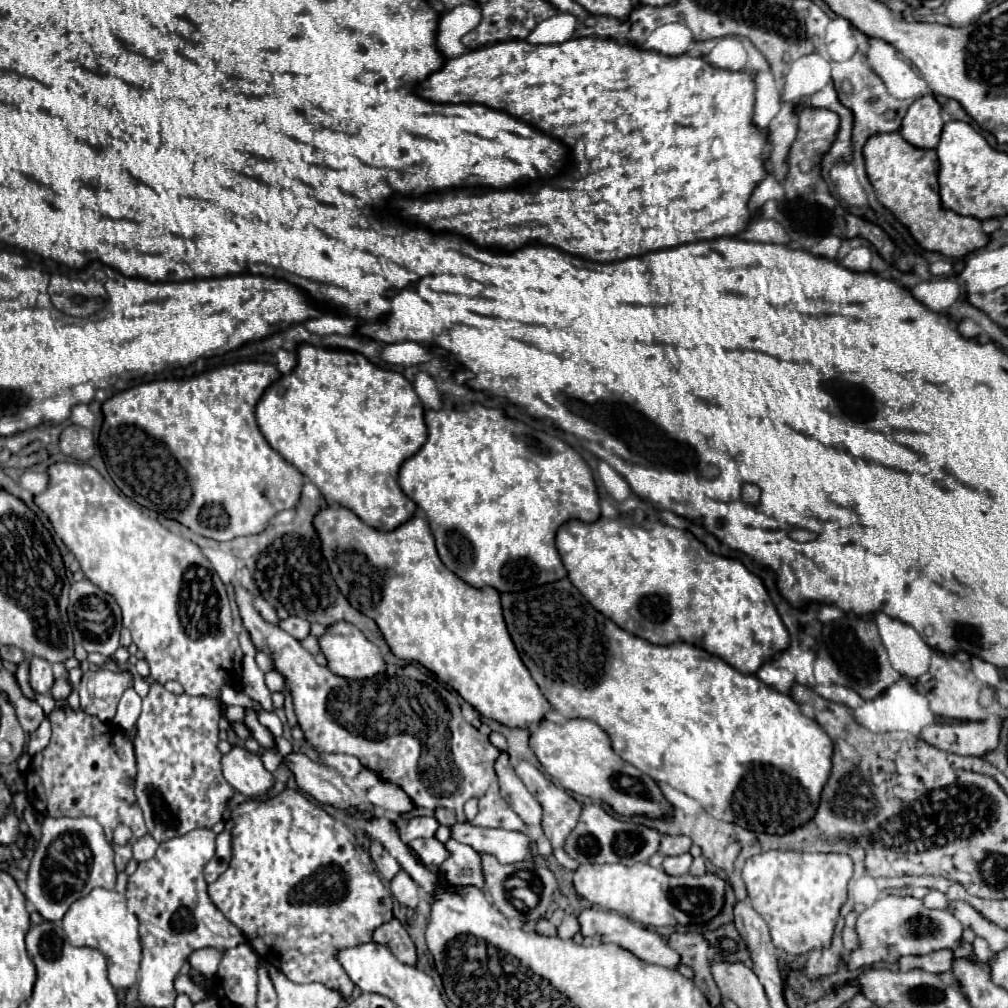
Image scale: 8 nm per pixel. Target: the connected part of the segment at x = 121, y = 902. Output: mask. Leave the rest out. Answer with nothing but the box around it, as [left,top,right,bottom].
[63,888,141,990]

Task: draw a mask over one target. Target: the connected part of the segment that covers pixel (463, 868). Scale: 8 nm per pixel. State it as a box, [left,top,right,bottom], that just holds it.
[443,840,483,888]

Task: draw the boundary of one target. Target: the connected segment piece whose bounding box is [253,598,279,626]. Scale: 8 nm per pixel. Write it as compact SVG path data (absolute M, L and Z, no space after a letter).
M255 598L253 606L255 606L255 610L263 616L263 620L267 620L269 624L275 624L275 626L279 624L279 616L277 616L275 608L273 608L267 600L263 600L263 598Z

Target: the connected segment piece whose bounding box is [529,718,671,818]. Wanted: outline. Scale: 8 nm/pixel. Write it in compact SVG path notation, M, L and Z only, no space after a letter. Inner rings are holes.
M571 718L565 724L541 720L531 732L529 746L541 762L543 770L551 778L559 780L563 788L589 796L593 800L603 800L623 816L647 814L653 818L661 818L671 810L671 804L663 798L655 780L637 770L633 764L625 762L621 756L617 756L605 730L601 730L591 720Z

